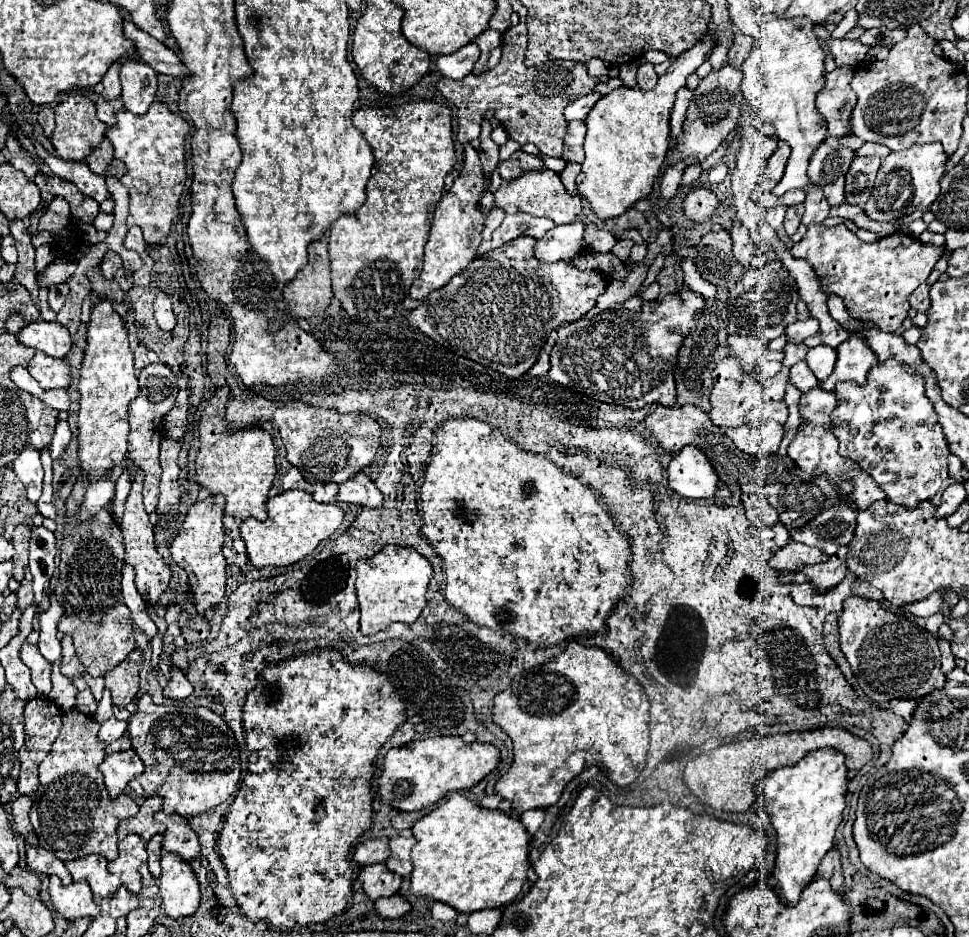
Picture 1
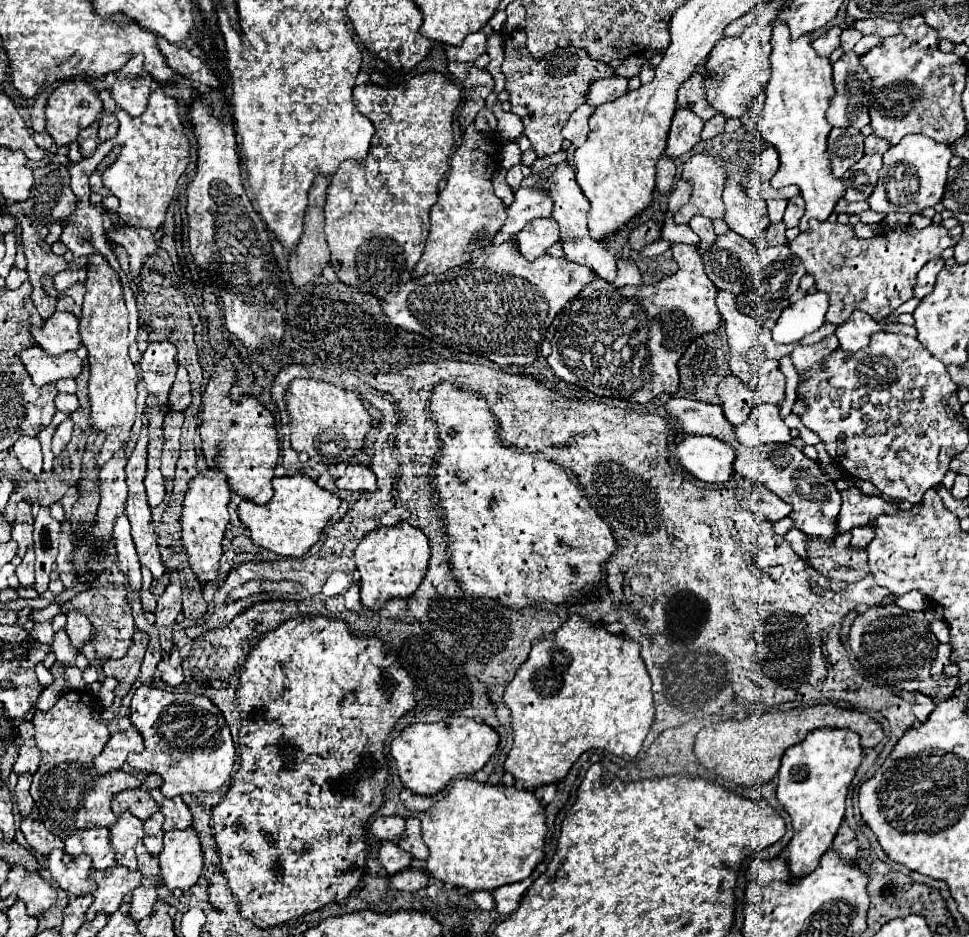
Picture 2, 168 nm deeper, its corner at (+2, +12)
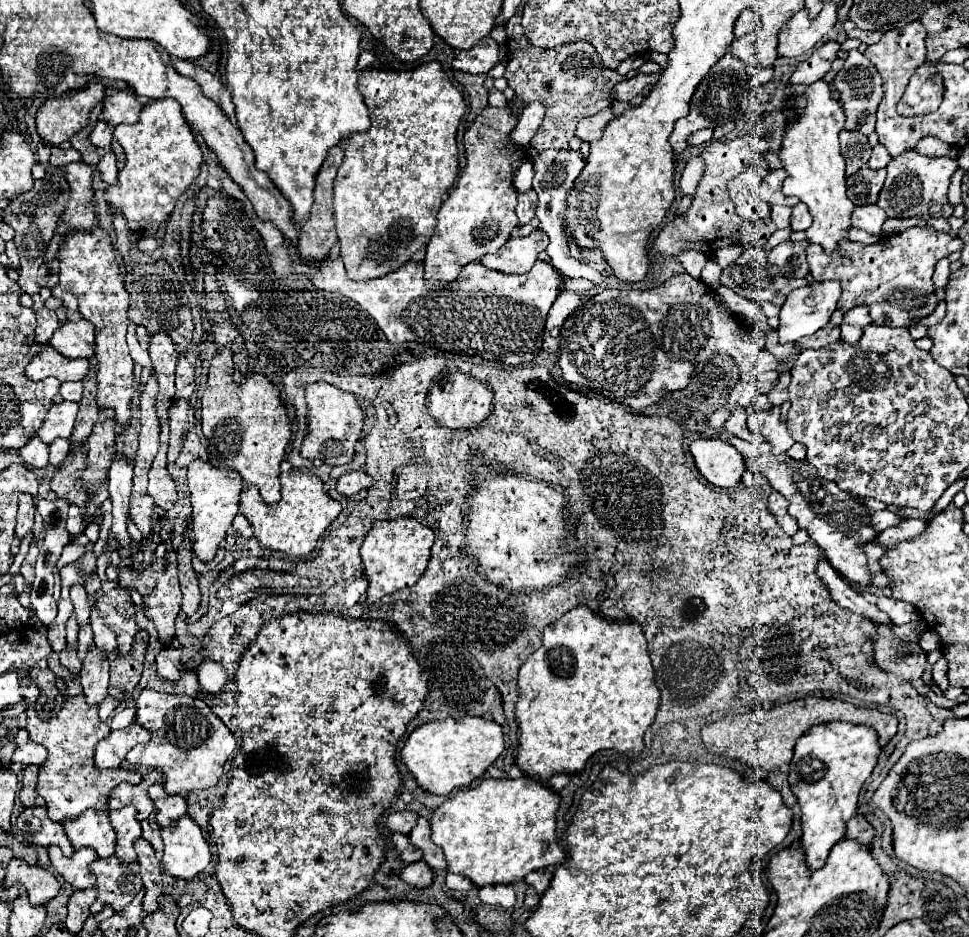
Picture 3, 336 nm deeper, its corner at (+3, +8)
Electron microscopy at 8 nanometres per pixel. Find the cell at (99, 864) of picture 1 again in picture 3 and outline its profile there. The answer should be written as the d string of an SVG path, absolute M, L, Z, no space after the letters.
M87 809L77 819L67 819L63 823L67 837L75 849L91 847L97 855L109 857L115 851L115 829L109 821L109 811Z

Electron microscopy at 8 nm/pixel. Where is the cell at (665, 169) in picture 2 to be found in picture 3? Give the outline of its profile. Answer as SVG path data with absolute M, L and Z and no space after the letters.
M727 51L709 69L709 73L701 79L701 83L697 85L697 89L695 89L695 93L691 97L689 115L675 123L675 131L669 137L669 143L671 143L673 151L675 151L675 155L679 155L687 147L687 139L689 139L689 135L693 131L697 131L697 129L715 129L715 127L719 127L723 123L743 119L743 115L749 109L749 103L747 103L749 81L751 81L751 75L747 73L747 67L731 51Z

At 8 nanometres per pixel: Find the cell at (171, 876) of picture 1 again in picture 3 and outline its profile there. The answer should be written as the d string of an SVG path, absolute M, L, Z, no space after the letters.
M189 815L161 829L161 837L165 843L161 863L177 879L193 879L211 861L209 843Z

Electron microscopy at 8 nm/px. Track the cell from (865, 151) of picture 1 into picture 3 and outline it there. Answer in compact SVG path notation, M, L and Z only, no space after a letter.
M875 145L873 155L869 159L869 167L871 169L883 169L883 167L887 167L889 161L891 161L891 155L887 153L887 149L883 145Z

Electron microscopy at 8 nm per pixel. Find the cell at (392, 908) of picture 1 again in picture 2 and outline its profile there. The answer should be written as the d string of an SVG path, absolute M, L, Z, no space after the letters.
M404 869L390 877L390 887L398 891L418 891L426 887L426 883L428 883L428 875L420 869Z

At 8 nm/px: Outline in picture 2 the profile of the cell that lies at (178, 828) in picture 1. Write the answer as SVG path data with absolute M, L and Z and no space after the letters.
M174 797L174 799L164 799L164 803L160 805L160 811L164 813L164 831L172 831L172 829L190 829L192 827L192 815L186 807L186 803L182 801L182 797Z

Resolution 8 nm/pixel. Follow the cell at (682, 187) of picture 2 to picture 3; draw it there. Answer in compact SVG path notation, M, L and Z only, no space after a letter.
M693 157L693 159L687 161L687 165L683 169L683 175L681 175L681 181L679 181L679 189L681 189L683 195L693 195L695 193L699 181L703 179L701 177L703 171L705 171L705 163L703 163L701 157Z

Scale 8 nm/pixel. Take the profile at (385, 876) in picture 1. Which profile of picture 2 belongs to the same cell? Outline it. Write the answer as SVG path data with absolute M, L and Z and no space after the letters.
M382 843L378 861L380 861L382 869L386 871L386 875L394 875L394 873L404 871L410 865L412 857L408 853L404 853L404 851L400 851L396 847L396 843Z

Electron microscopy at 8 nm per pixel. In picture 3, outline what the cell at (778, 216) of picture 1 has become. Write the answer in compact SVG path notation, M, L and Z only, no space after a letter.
M773 205L771 207L771 219L775 223L777 229L785 229L791 223L791 207L781 207L781 205Z

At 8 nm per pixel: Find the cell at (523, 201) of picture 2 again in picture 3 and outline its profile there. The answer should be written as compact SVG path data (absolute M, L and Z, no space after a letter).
M547 149L547 151L541 151L537 157L533 157L533 169L535 169L535 179L533 179L533 189L537 191L539 195L539 201L537 201L537 219L541 223L541 229L549 235L551 243L547 247L547 253L551 255L551 265L559 271L563 271L563 275L567 277L583 277L583 279L589 279L593 283L601 283L605 281L605 273L599 273L597 269L577 261L575 257L571 257L569 253L569 243L567 243L567 237L565 237L565 231L563 231L563 225L561 225L561 215L565 213L565 199L567 199L567 193L571 191L573 187L573 181L577 179L577 175L581 173L581 169L585 167L585 159L581 155L581 151L557 151L557 149Z

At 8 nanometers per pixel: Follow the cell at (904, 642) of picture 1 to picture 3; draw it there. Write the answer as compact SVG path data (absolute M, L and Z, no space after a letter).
M909 623L903 627L877 625L873 657L881 669L887 669L887 673L895 673L911 681L923 695L933 699L935 693L923 683L923 671L927 667L927 655L919 647L923 629L923 623Z

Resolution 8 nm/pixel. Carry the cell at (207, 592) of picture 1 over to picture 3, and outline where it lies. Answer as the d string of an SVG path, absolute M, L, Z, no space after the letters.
M195 459L189 463L187 471L189 481L189 497L193 507L193 539L195 539L195 553L201 561L211 561L219 543L225 539L225 531L231 525L233 517L239 511L239 495L243 491L243 479L237 471L231 469L217 469L203 459Z

